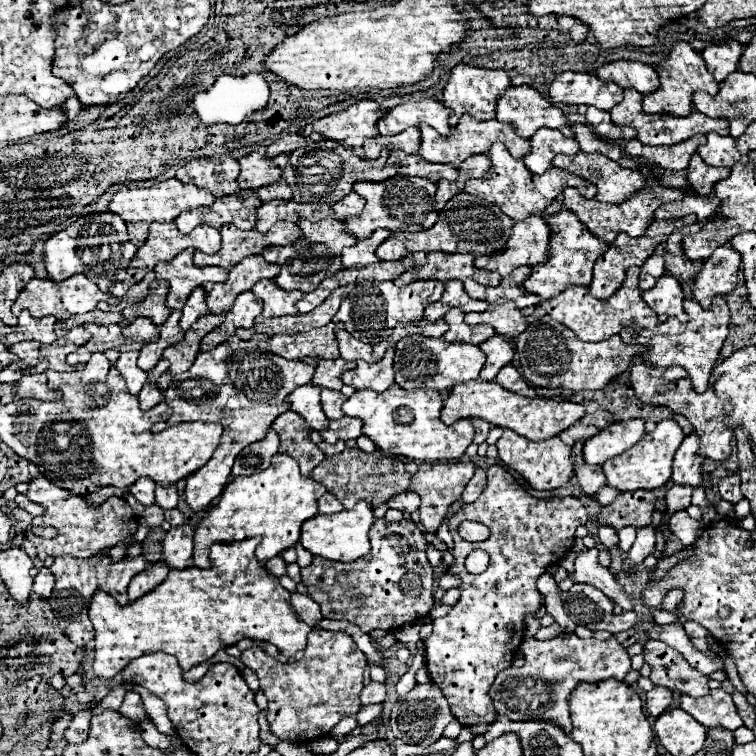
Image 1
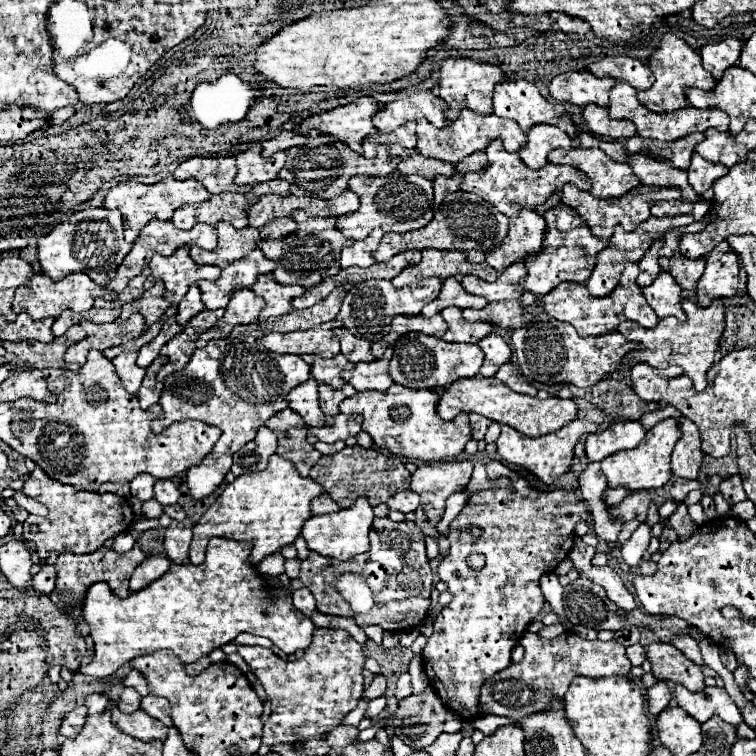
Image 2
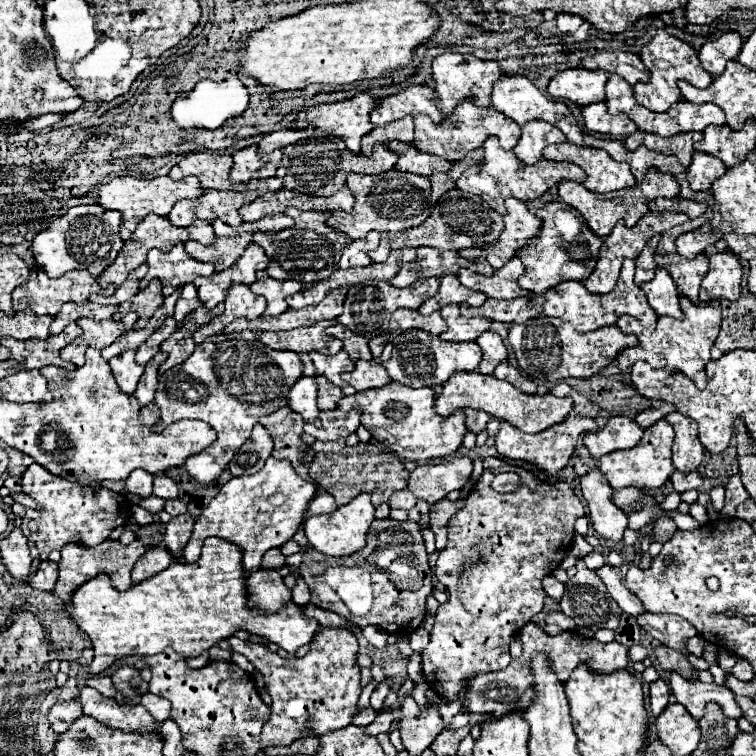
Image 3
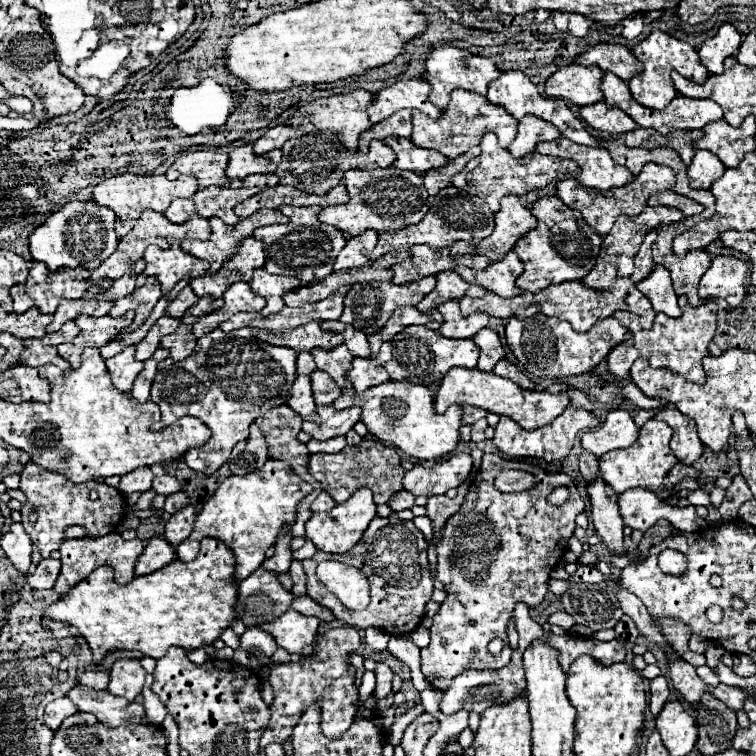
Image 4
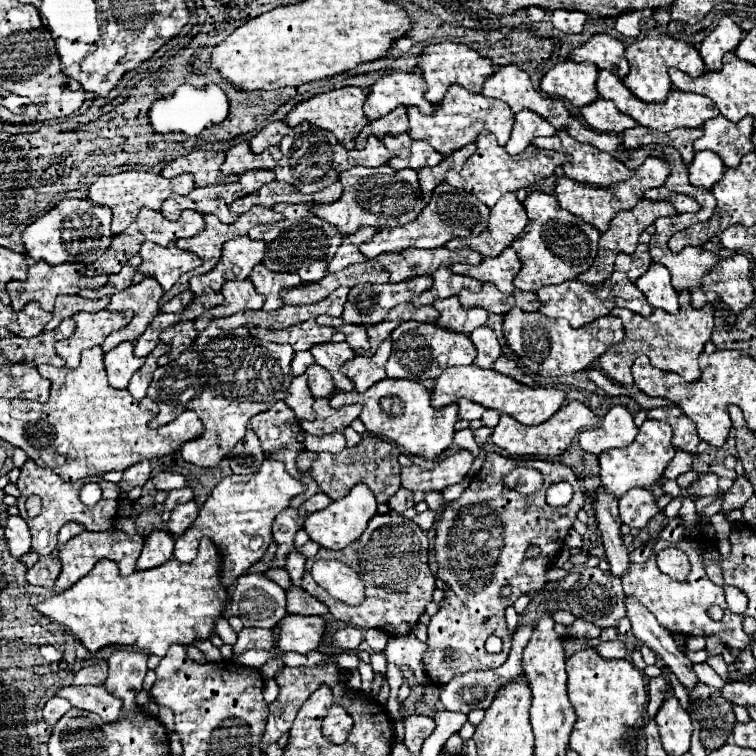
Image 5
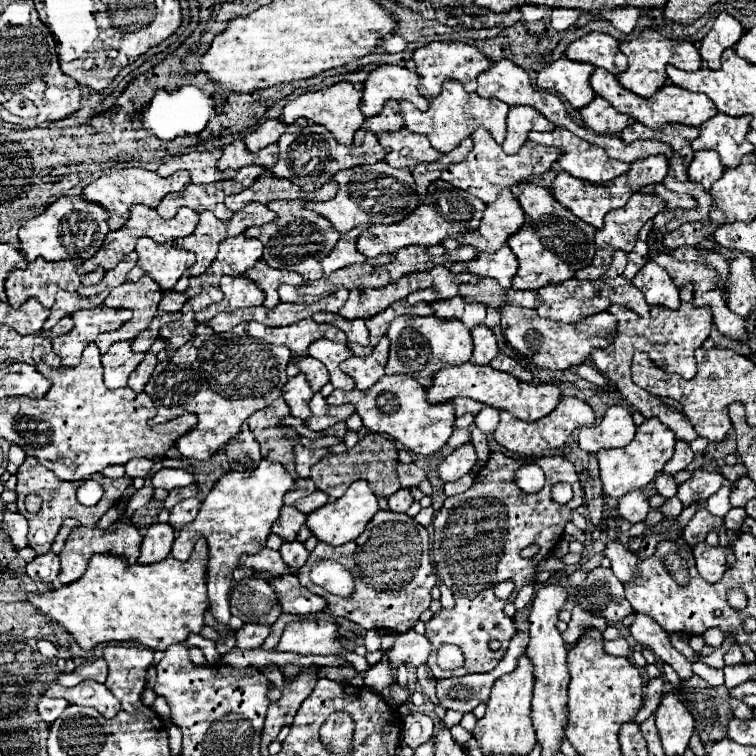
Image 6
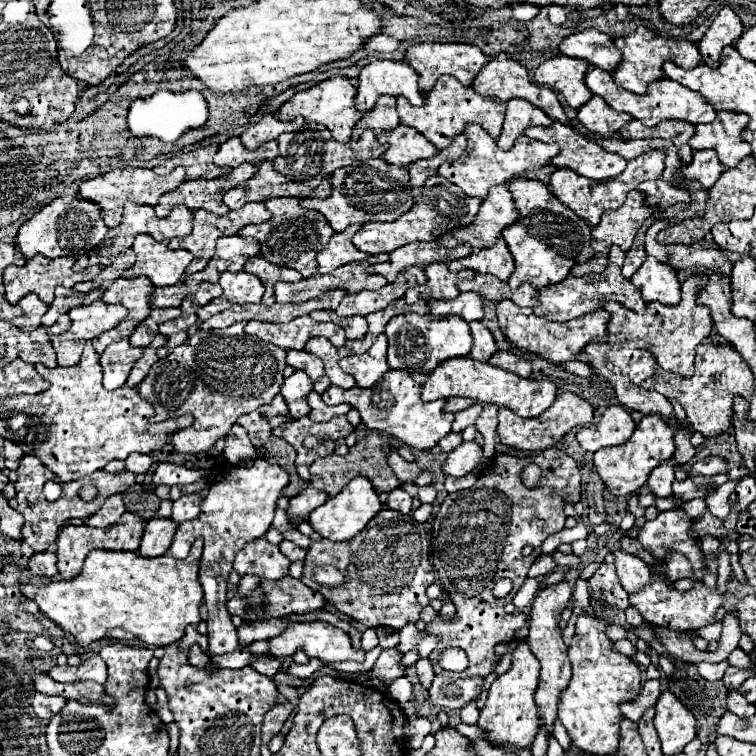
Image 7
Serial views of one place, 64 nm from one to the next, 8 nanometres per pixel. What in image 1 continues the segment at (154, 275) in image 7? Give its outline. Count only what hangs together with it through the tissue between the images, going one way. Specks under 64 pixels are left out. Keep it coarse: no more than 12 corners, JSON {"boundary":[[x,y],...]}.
{"boundary":[[192,248],[154,274],[170,284],[168,308],[182,308],[192,288],[204,282],[224,282],[228,270],[196,266]]}

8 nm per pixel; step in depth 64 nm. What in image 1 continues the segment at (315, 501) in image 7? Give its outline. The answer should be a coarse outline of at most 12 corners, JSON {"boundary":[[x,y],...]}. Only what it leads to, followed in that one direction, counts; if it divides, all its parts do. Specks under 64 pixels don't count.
{"boundary":[[330,492],[318,500],[318,512],[334,514],[344,506]]}

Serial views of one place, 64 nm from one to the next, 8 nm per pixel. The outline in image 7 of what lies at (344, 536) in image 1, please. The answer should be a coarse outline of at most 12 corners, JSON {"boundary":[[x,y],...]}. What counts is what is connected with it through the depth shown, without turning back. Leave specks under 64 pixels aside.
{"boundary":[[352,478],[310,514],[324,538],[354,538],[380,510],[372,482]]}

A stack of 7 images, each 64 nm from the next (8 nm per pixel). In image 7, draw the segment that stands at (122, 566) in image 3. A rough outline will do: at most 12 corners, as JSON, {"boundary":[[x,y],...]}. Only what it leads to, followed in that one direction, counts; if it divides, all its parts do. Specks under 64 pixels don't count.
{"boundary":[[134,512],[106,528],[62,526],[58,572],[72,578],[86,554],[138,550],[144,520]]}

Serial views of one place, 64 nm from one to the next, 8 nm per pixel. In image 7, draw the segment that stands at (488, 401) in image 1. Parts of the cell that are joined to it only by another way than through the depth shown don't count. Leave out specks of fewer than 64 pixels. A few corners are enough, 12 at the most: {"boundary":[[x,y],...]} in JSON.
{"boundary":[[440,362],[422,400],[468,396],[534,418],[556,398],[532,380],[476,362]]}

